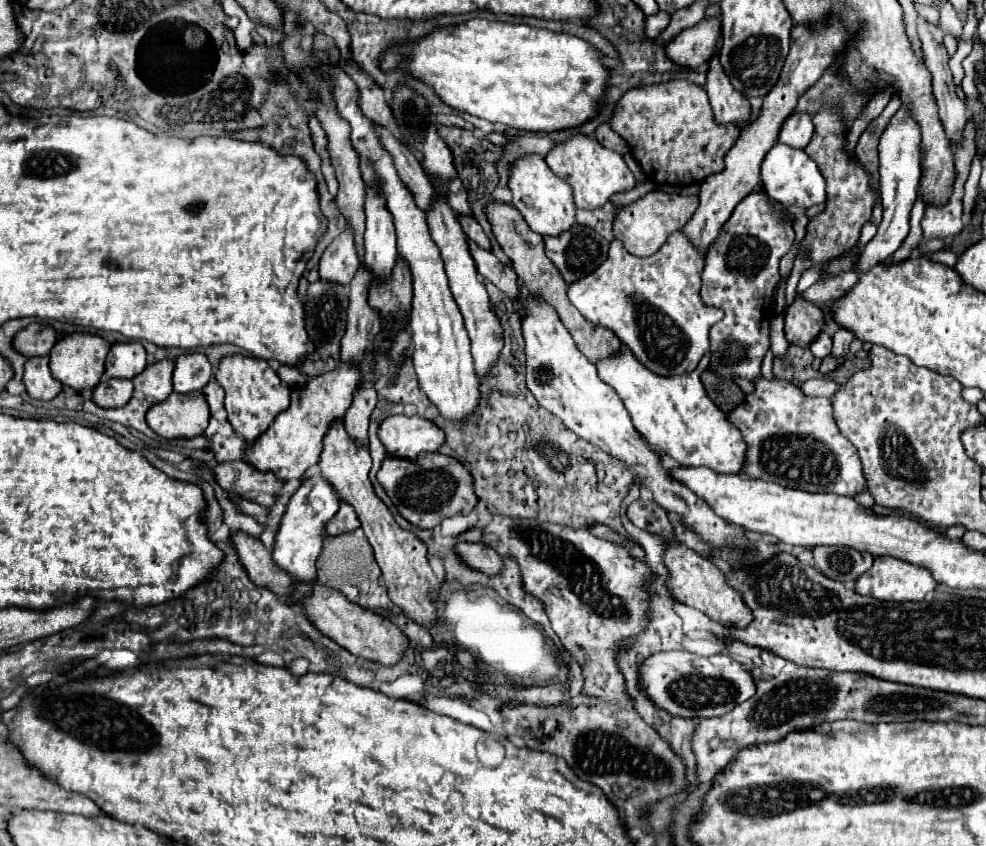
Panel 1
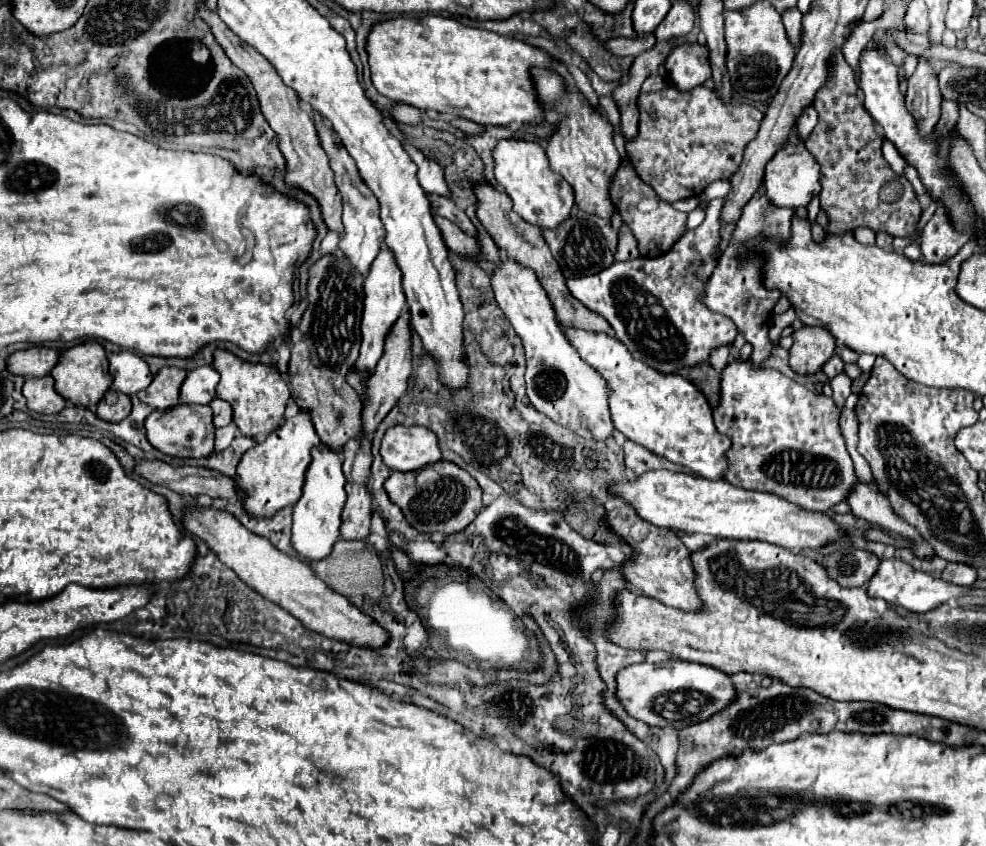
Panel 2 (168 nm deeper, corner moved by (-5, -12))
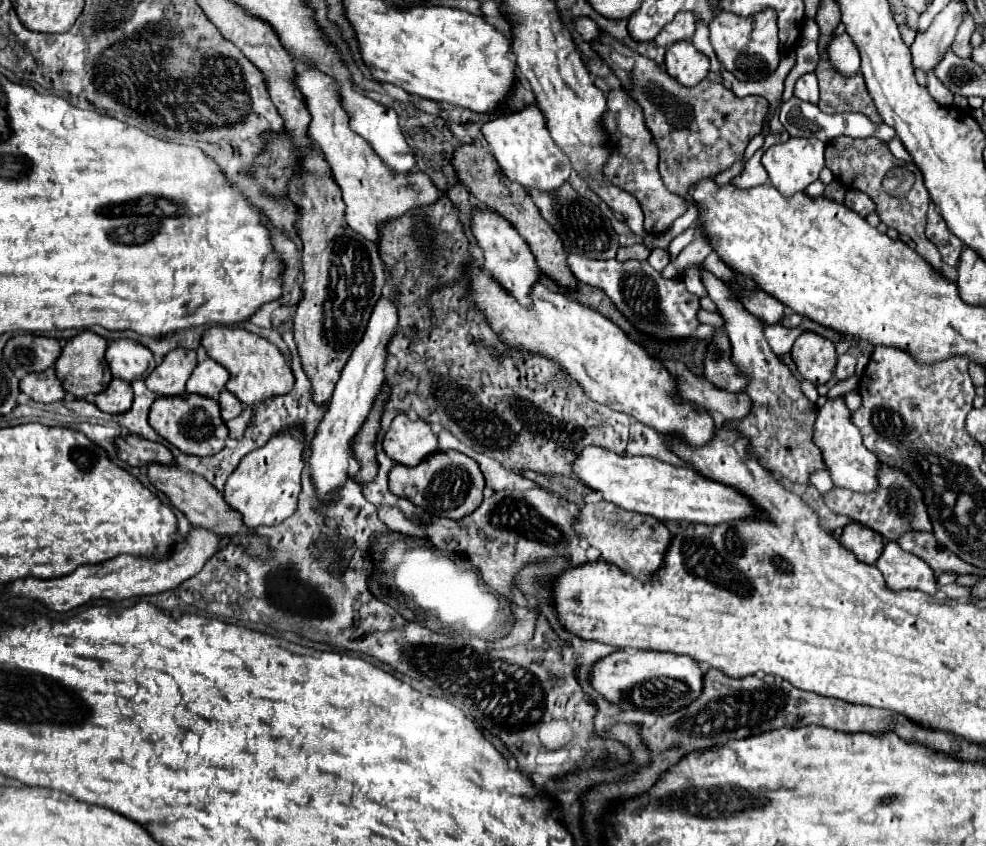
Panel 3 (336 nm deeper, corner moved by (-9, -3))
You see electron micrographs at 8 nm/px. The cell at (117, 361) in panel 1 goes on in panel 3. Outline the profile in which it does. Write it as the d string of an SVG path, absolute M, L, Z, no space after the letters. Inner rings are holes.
M133 339L111 341L105 359L111 367L113 377L129 383L137 379L145 379L155 369L153 353L143 343Z

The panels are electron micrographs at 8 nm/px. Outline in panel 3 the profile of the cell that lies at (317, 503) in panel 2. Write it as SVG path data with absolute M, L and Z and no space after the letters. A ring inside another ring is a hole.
M381 297L371 313L371 319L369 319L369 325L367 325L367 331L365 331L361 343L351 353L351 357L335 385L333 399L329 403L329 411L323 417L323 423L319 425L319 431L315 435L315 443L311 449L311 459L309 459L311 461L311 477L319 491L319 499L323 499L323 501L331 501L333 499L331 491L341 487L343 479L347 479L347 467L349 467L349 457L351 457L349 443L355 437L355 433L361 429L361 425L365 423L365 419L383 387L383 381L385 381L383 363L385 363L385 355L387 355L387 339L391 337L391 333L395 333L395 327L397 327L395 305L391 303L389 297Z

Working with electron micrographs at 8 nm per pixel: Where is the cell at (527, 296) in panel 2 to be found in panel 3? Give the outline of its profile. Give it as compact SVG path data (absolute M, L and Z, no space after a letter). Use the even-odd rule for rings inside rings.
M475 209L469 221L471 221L471 231L485 255L483 269L489 275L493 275L507 291L511 291L511 295L515 295L515 299L519 299L527 307L531 283L539 281L539 267L535 263L535 257L529 245L521 239L521 235L515 231L515 227L505 217L501 217L499 213L491 209Z

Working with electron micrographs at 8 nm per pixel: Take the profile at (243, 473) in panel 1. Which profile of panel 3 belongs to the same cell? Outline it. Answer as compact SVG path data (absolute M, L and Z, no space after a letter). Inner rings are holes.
M133 433L115 437L115 447L117 447L117 457L133 467L145 467L149 463L175 465L173 455L165 445L153 443Z

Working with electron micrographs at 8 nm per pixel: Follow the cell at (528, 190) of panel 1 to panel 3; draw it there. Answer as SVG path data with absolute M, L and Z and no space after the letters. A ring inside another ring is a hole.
M527 105L521 111L487 121L481 127L481 133L489 143L493 157L497 159L505 177L523 185L525 189L555 191L569 179L571 161L563 151L559 151L559 147L551 139L545 119L535 105Z

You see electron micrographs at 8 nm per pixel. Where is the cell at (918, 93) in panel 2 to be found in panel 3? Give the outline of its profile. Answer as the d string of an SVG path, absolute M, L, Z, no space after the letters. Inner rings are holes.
M931 71L931 75L927 75L927 79L929 79L927 91L931 93L931 97L935 101L939 101L943 107L949 107L953 103L953 93L947 87L943 87L943 83L939 83L939 79L935 79L933 71Z

